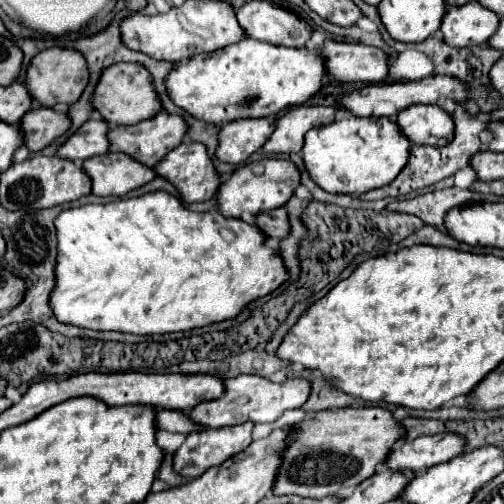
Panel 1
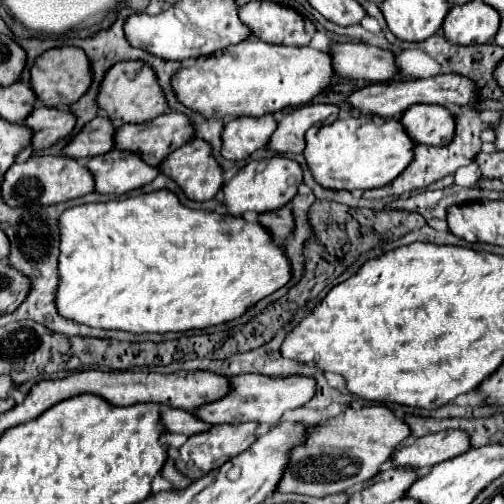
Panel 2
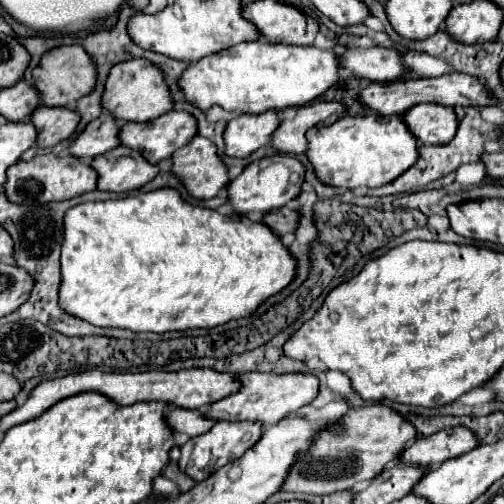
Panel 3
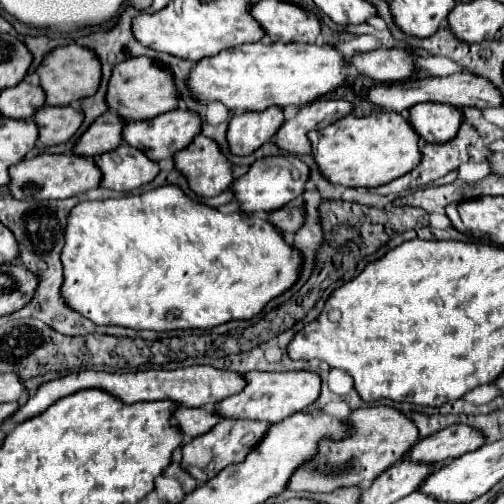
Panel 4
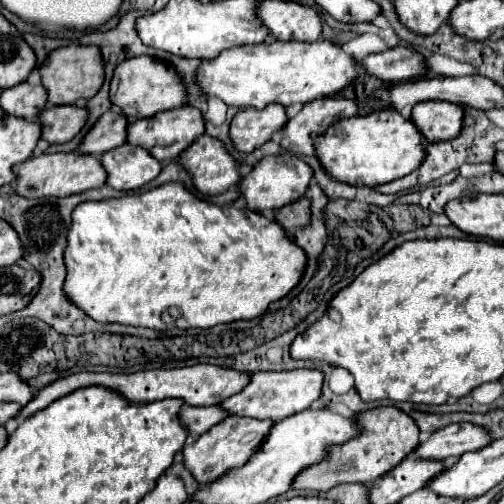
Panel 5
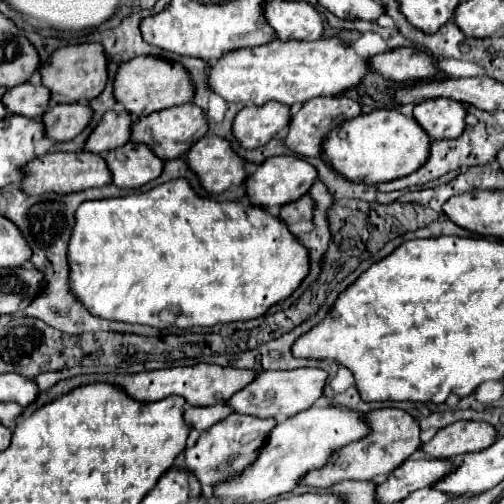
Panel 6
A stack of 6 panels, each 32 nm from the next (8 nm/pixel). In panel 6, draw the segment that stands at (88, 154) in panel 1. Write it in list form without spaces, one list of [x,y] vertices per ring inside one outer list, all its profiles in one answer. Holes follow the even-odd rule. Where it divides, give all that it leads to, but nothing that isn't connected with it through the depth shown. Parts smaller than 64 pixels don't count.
[[[122,108],[108,110],[88,136],[84,150],[94,154],[104,154],[108,150],[120,148],[124,142],[130,140],[130,128],[132,128],[132,118],[128,118],[126,110]]]

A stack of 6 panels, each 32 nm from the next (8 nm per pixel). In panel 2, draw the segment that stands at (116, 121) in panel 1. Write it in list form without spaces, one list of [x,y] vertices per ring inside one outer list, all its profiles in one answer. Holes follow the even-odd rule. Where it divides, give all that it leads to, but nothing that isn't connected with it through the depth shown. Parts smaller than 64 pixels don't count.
[[[118,62],[110,70],[106,70],[96,96],[96,104],[106,112],[114,126],[140,124],[168,112],[168,104],[156,82],[156,76],[144,62]]]

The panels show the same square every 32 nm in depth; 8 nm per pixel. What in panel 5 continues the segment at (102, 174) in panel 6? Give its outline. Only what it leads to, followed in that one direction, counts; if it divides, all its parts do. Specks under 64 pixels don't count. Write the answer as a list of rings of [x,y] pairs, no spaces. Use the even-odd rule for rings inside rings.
[[[80,152],[70,154],[42,154],[32,156],[24,164],[16,166],[16,184],[14,190],[18,196],[24,198],[46,198],[46,196],[70,196],[80,194],[90,188],[100,188],[104,184],[104,168],[100,166],[100,160],[94,156],[86,156]]]

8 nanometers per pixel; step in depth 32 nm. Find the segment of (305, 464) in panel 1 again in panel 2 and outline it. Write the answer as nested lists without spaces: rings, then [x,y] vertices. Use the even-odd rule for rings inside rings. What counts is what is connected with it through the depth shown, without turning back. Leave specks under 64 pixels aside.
[[[348,406],[338,416],[310,426],[310,432],[312,434],[290,452],[276,492],[294,492],[316,498],[344,492],[370,480],[380,466],[392,458],[396,446],[410,436],[408,426],[386,406],[364,406],[358,410]]]

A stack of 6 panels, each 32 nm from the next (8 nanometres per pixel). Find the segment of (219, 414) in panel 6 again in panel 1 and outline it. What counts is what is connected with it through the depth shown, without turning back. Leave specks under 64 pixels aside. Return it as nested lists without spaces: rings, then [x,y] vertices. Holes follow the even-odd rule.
[[[158,408],[156,412],[156,428],[160,430],[168,430],[168,432],[180,432],[180,434],[190,434],[200,430],[202,426],[192,424],[192,420],[188,420],[188,416],[180,410],[166,410],[166,408]]]

